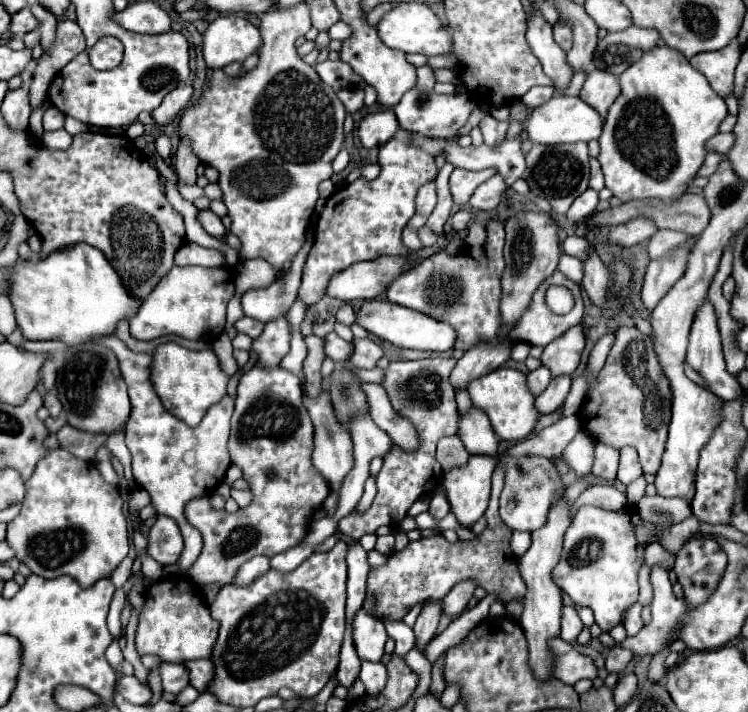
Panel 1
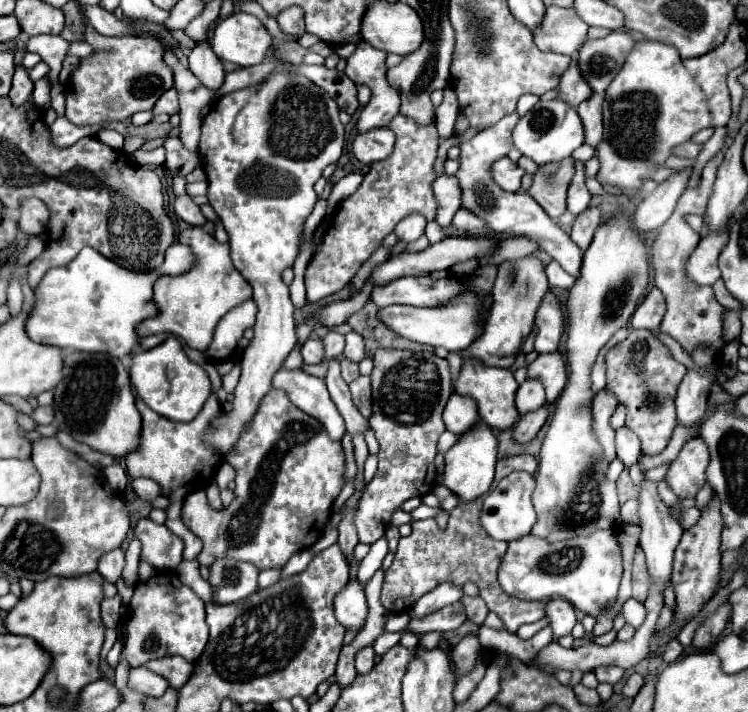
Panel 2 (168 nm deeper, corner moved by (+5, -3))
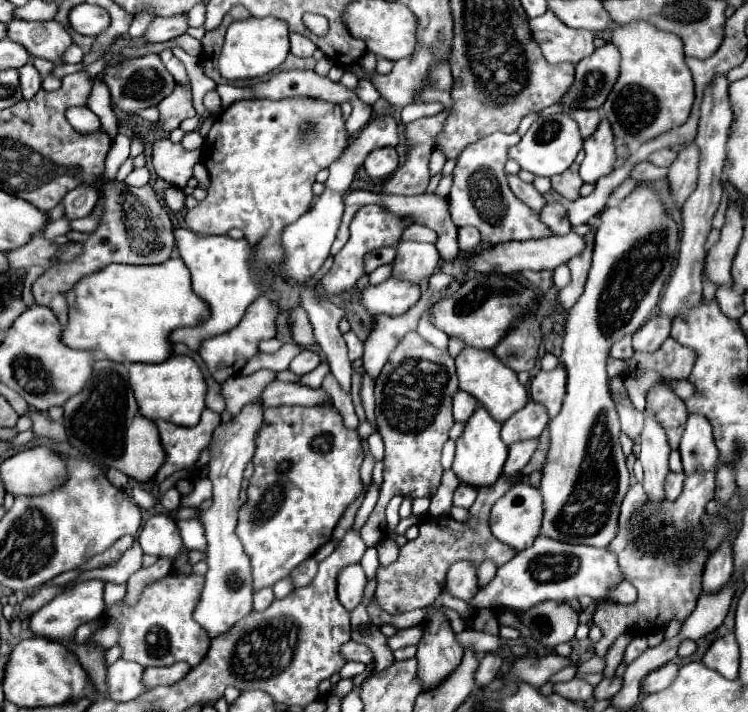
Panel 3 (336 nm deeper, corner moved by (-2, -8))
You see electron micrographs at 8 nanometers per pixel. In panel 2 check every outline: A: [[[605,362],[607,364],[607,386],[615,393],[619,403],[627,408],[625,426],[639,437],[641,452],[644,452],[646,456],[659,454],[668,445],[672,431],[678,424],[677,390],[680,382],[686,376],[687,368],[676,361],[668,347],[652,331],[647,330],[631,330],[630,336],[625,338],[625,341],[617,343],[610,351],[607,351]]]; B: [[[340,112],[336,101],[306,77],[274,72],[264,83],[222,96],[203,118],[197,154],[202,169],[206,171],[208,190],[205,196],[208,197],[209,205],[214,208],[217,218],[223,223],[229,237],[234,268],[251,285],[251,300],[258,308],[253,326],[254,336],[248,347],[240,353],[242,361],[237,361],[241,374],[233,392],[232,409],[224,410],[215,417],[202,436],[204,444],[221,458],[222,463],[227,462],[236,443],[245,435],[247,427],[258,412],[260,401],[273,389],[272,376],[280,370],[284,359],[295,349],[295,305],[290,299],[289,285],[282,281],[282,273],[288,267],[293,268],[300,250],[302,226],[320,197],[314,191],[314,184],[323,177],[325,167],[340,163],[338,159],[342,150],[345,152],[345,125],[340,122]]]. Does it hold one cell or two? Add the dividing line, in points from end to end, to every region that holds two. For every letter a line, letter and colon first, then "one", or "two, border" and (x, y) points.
A: one
B: one

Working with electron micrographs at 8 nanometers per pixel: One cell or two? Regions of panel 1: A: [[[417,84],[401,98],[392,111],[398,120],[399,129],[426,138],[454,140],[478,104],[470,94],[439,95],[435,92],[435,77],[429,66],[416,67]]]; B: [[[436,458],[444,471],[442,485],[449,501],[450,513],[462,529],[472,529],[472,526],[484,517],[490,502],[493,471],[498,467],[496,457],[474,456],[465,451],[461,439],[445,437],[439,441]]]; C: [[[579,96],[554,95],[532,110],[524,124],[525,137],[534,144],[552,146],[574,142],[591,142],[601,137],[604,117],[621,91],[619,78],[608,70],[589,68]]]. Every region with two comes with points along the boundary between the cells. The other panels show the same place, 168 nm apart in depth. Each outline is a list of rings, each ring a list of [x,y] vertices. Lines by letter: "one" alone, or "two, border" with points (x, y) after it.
A: one
B: two, border (470, 455), (464, 465), (444, 472)
C: two, border (578, 97), (586, 101), (603, 117)

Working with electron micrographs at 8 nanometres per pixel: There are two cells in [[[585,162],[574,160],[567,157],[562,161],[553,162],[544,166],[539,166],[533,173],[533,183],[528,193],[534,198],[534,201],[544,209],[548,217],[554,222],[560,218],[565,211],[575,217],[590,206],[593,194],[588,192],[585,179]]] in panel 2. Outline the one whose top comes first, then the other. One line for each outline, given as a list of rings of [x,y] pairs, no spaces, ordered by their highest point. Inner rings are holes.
[[[574,158],[539,166],[533,173],[533,183],[528,193],[554,222],[567,211],[567,192],[572,180]]]
[[[575,160],[572,180],[569,180],[567,192],[567,211],[575,217],[590,206],[593,194],[588,192],[585,179],[585,162]]]

